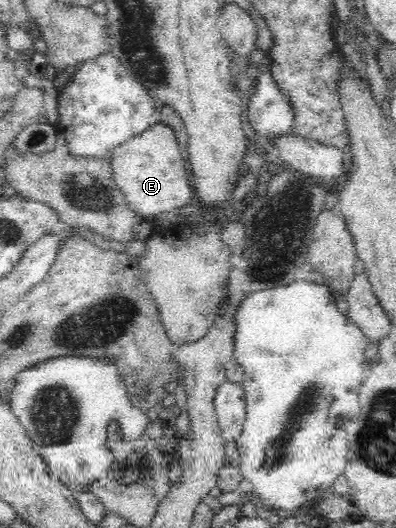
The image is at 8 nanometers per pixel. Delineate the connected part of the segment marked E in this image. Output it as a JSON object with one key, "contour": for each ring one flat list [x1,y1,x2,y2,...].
{"contour":[[156,120,141,135,119,145,110,159,113,178,124,192,129,208,146,220,153,220,156,215,170,213,191,203,194,195,186,154,176,143,170,129,170,126]]}

